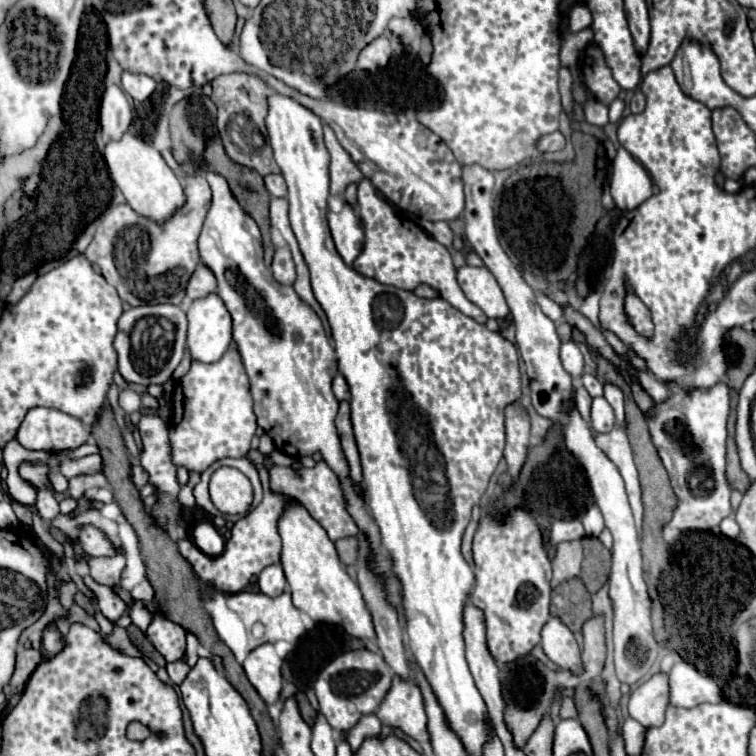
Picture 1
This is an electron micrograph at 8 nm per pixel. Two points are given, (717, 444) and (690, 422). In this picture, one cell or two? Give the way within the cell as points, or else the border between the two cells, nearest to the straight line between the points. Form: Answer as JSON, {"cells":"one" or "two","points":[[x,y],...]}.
{"cells":"one","points":[[707,429]]}

